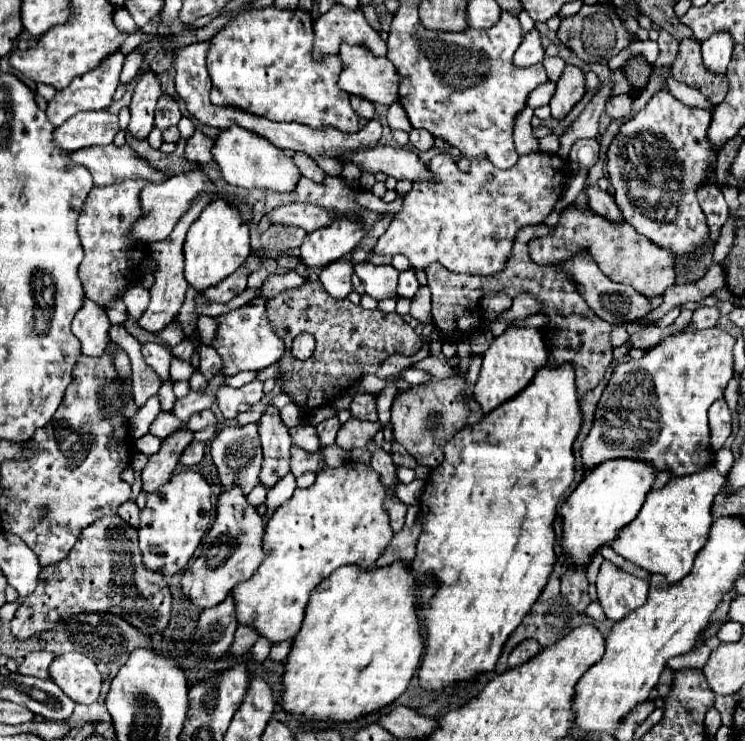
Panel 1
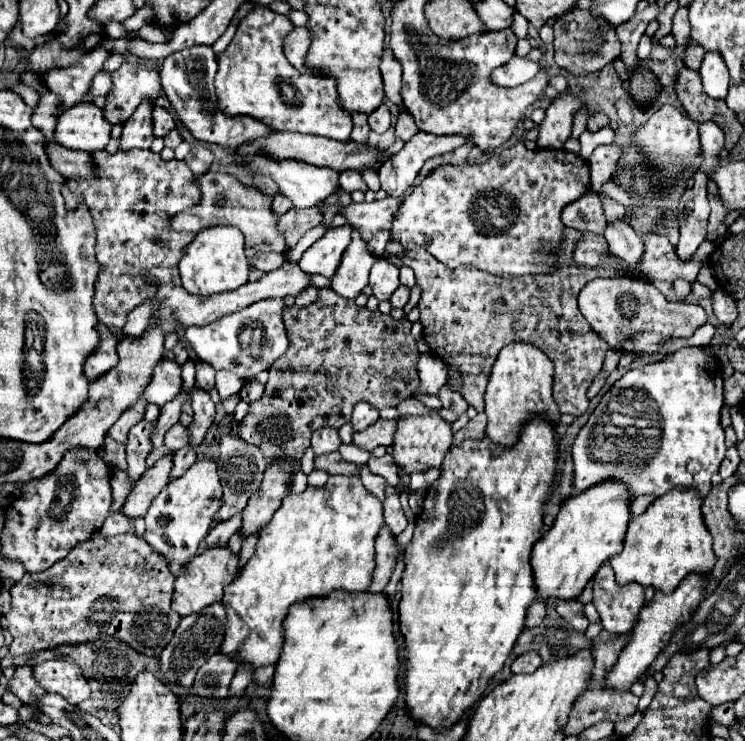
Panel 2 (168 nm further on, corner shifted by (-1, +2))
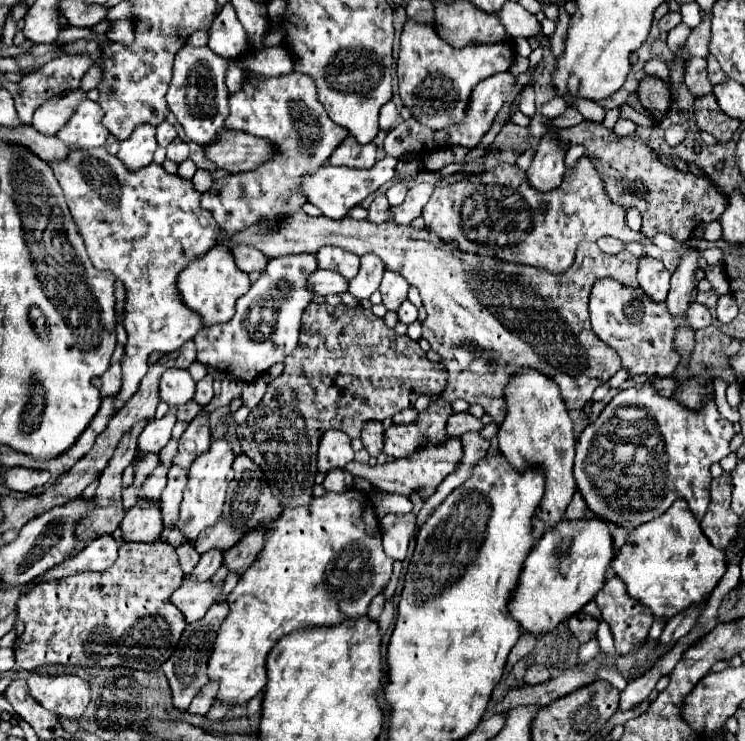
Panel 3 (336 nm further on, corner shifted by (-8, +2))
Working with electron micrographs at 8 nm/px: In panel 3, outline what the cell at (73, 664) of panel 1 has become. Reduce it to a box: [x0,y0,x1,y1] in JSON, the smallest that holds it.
[4,671,91,719]

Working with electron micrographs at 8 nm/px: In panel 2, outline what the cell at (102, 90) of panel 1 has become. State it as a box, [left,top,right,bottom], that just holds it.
[42,45,108,111]

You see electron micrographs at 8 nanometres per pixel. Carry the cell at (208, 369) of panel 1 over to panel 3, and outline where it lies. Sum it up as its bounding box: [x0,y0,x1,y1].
[193,375,213,405]

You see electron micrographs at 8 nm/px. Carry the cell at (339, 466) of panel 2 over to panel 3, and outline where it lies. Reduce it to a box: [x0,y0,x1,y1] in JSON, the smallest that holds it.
[345,437,463,499]

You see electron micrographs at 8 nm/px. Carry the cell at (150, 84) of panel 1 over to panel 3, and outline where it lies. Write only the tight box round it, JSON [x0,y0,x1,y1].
[117,123,157,169]

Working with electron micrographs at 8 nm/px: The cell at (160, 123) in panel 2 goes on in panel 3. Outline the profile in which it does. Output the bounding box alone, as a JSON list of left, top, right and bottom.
[157,121,177,147]

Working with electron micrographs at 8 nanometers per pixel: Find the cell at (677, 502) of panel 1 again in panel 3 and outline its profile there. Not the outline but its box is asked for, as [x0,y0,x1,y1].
[611,499,725,621]

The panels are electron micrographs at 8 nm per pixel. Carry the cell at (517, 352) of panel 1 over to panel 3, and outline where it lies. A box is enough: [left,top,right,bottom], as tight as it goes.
[497,367,575,525]

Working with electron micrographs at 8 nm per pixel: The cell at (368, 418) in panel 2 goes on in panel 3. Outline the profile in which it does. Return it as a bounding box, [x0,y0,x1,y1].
[361,421,383,457]

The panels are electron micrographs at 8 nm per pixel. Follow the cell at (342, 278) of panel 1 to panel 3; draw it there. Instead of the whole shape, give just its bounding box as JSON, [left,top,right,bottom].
[349,255,385,299]

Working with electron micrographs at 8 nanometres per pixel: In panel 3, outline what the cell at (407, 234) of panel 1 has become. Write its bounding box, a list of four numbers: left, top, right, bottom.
[421,157,639,273]

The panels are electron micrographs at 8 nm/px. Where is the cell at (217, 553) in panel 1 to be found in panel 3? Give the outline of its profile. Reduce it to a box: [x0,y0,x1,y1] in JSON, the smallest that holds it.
[171,579,223,623]

